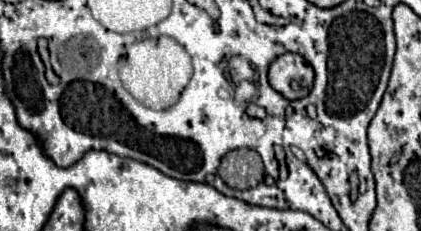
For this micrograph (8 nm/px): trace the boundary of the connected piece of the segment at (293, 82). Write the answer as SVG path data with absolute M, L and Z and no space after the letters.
M283 53L269 67L271 87L289 101L307 97L313 87L313 77L313 67L297 53Z

